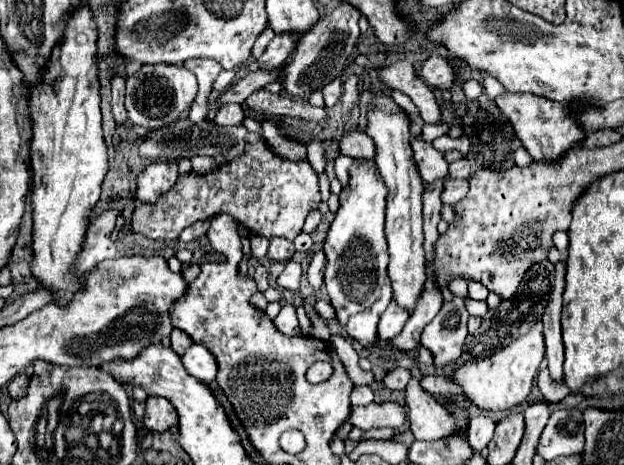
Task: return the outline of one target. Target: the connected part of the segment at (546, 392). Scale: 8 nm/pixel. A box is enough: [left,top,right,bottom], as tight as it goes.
[537,369,569,401]

